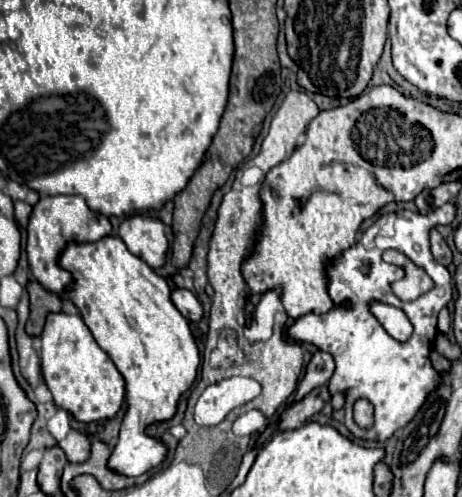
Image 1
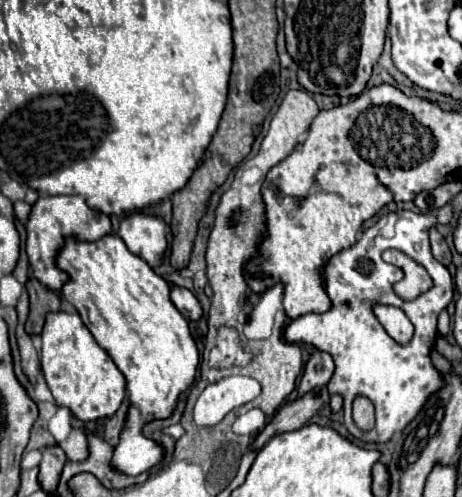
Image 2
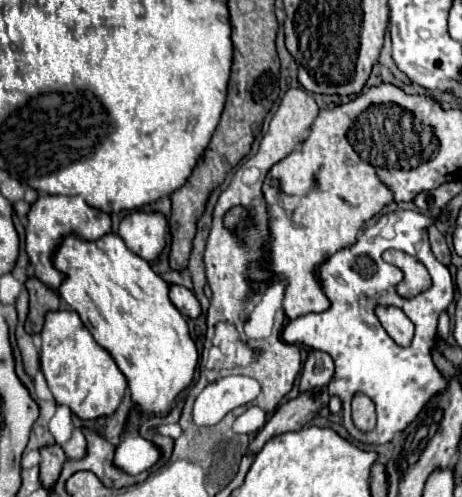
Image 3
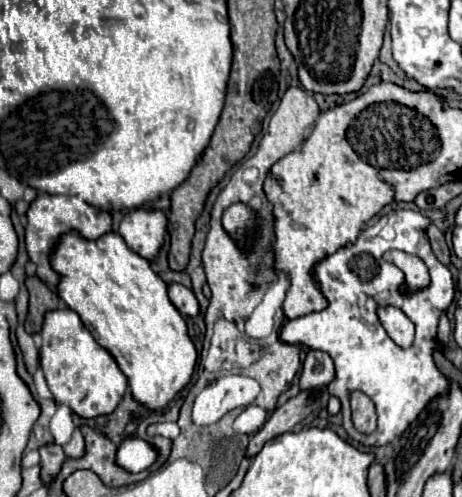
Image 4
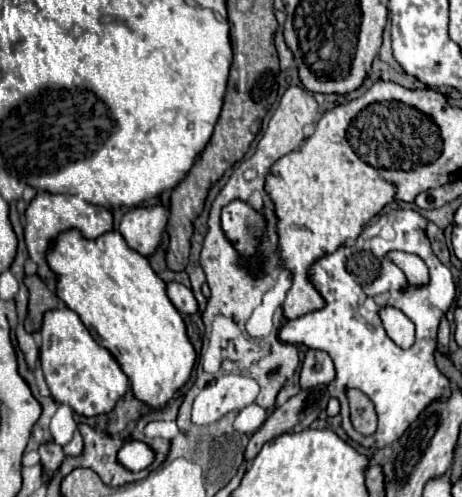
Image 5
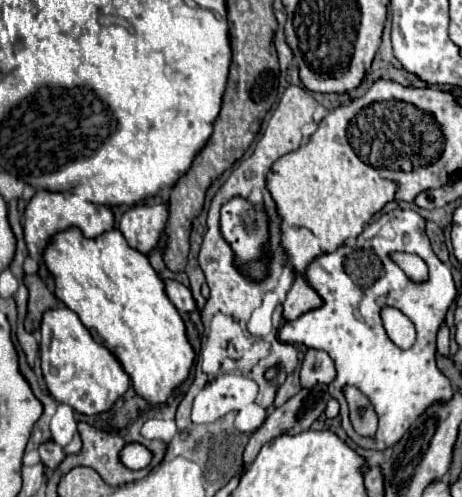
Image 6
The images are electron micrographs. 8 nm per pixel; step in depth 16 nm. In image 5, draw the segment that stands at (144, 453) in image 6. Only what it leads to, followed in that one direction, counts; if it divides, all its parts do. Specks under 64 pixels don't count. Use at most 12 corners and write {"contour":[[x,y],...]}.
{"contour":[[130,440],[120,448],[118,460],[138,472],[154,460],[146,444]]}

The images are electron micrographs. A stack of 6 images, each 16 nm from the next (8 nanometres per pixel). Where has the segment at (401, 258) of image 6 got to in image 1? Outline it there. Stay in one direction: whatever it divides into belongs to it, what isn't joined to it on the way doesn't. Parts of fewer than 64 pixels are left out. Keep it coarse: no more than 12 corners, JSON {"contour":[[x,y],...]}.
{"contour":[[387,250],[385,262],[401,266],[404,278],[392,284],[402,301],[415,300],[434,287],[426,272],[404,254]]}

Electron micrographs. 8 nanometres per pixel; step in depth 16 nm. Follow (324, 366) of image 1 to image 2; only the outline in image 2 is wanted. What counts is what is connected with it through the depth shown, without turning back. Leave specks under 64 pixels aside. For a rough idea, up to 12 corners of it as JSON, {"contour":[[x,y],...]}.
{"contour":[[312,352],[298,394],[326,386],[334,374],[332,356]]}

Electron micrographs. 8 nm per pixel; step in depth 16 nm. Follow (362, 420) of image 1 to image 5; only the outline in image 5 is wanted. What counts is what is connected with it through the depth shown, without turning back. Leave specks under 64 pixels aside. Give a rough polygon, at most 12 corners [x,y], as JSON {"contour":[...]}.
{"contour":[[356,388],[346,390],[350,420],[362,436],[376,432],[376,412]]}

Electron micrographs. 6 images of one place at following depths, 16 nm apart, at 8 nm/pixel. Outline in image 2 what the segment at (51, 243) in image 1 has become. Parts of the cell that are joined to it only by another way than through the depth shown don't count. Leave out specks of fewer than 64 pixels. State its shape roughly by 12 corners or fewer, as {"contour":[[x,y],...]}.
{"contour":[[40,196],[28,214],[26,252],[46,288],[68,276],[54,258],[68,236],[94,242],[110,216],[80,196]]}

